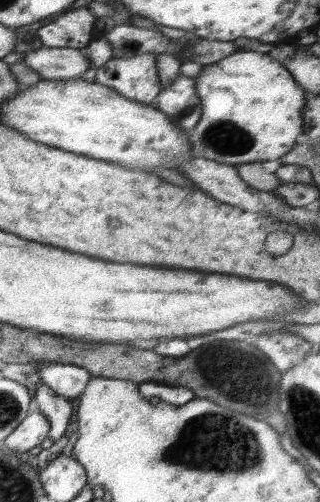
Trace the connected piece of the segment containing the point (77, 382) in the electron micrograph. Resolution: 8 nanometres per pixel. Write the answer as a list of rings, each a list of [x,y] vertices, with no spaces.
[[[33,361],[41,381],[61,396],[75,398],[87,387],[93,377],[89,370],[75,364],[49,363],[49,361]]]

